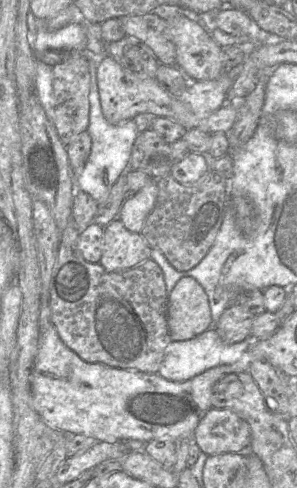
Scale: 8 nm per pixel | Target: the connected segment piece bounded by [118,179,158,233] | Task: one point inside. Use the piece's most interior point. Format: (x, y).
(134, 211)

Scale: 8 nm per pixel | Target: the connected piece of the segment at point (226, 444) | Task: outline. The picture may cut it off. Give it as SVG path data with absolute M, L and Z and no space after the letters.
M211 408L198 423L193 440L207 455L246 454L249 451L249 424L232 410Z

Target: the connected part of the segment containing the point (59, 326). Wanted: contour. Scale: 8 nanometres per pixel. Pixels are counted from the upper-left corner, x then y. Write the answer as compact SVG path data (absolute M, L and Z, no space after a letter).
M71 220L60 234L60 243L49 290L49 304L51 309L51 321L55 326L61 340L74 351L81 359L88 363L103 363L111 367L122 369L134 369L145 373L157 373L165 355L167 346L172 341L168 328L168 293L164 281L164 275L159 265L149 258L137 266L124 271L108 272L100 263L89 263L81 255L78 248L78 238L81 230Z

